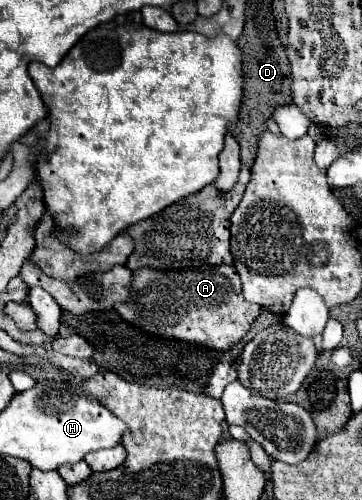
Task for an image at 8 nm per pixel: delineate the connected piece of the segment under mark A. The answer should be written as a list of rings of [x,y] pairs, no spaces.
[[[226,264],[183,268],[179,272],[156,272],[144,268],[134,272],[132,286],[134,290],[128,302],[114,306],[126,322],[158,336],[178,338],[214,350],[232,348],[250,330],[260,312],[258,304],[244,300],[240,276],[234,266]]]

